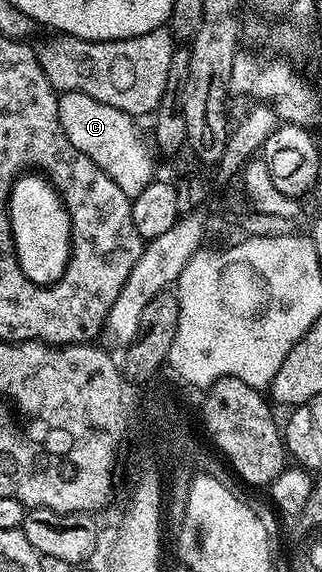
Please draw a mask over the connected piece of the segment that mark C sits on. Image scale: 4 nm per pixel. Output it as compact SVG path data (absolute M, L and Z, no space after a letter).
M65 91L59 94L57 117L72 145L98 168L103 169L126 196L131 199L139 196L152 182L152 163L147 149L138 137L133 116L96 101L87 94Z

